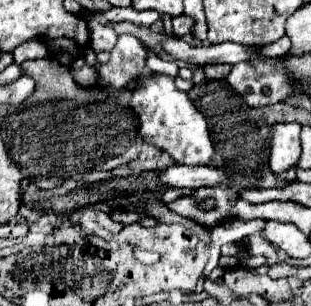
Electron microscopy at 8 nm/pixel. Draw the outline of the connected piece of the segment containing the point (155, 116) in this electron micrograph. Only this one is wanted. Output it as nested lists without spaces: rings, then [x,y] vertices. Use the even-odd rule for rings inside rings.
[[[164,74],[154,78],[142,78],[132,88],[130,106],[140,118],[140,134],[144,142],[168,152],[174,162],[188,166],[202,166],[214,158],[214,144],[210,140],[210,128],[206,118],[196,110],[186,92],[180,92],[174,86],[174,80]]]

